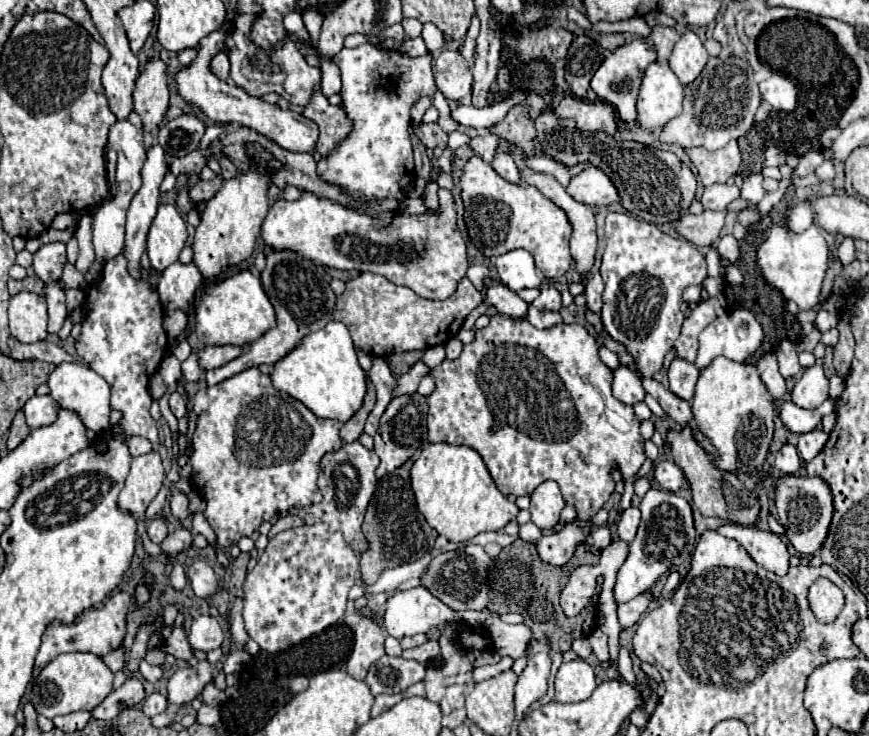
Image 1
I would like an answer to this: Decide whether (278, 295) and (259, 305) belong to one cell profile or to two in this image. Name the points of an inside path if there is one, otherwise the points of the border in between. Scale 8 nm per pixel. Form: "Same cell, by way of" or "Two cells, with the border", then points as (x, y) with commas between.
Two cells, with the border (269, 331), (274, 329), (274, 326), (277, 326), (277, 314), (263, 289), (260, 276)

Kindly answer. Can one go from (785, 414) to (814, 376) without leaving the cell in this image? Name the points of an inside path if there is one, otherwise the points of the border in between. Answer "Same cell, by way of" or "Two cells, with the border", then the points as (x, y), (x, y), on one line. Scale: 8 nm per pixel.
Two cells, with the border (791, 400), (795, 405), (803, 409), (816, 409), (827, 399), (830, 399)

